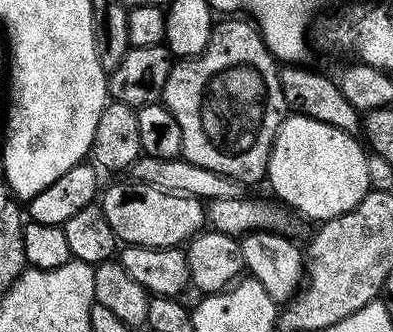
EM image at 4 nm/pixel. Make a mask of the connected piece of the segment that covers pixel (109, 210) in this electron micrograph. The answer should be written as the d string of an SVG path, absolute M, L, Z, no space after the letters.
M137 181L129 182L114 183L100 195L104 217L108 217L112 233L116 233L123 244L131 247L182 247L207 226L203 200L161 191Z

